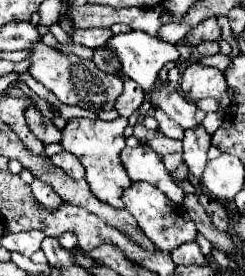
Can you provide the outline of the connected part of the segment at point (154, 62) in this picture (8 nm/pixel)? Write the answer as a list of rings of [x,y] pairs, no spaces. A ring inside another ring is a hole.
[[[130,30],[130,32],[126,32],[126,34],[116,34],[116,36],[112,36],[102,48],[104,48],[106,52],[114,54],[114,56],[120,60],[124,74],[126,74],[128,78],[136,80],[136,82],[142,86],[145,94],[144,102],[128,118],[129,125],[133,127],[139,119],[139,111],[149,111],[152,108],[149,92],[152,84],[154,84],[154,80],[156,80],[156,76],[158,76],[158,72],[160,72],[160,68],[162,68],[166,62],[170,62],[170,60],[178,60],[178,58],[180,58],[180,52],[176,50],[174,44],[168,44],[168,42],[164,42],[164,40],[158,40],[158,38],[154,38],[154,36],[146,34],[146,32],[140,32],[140,30]]]

